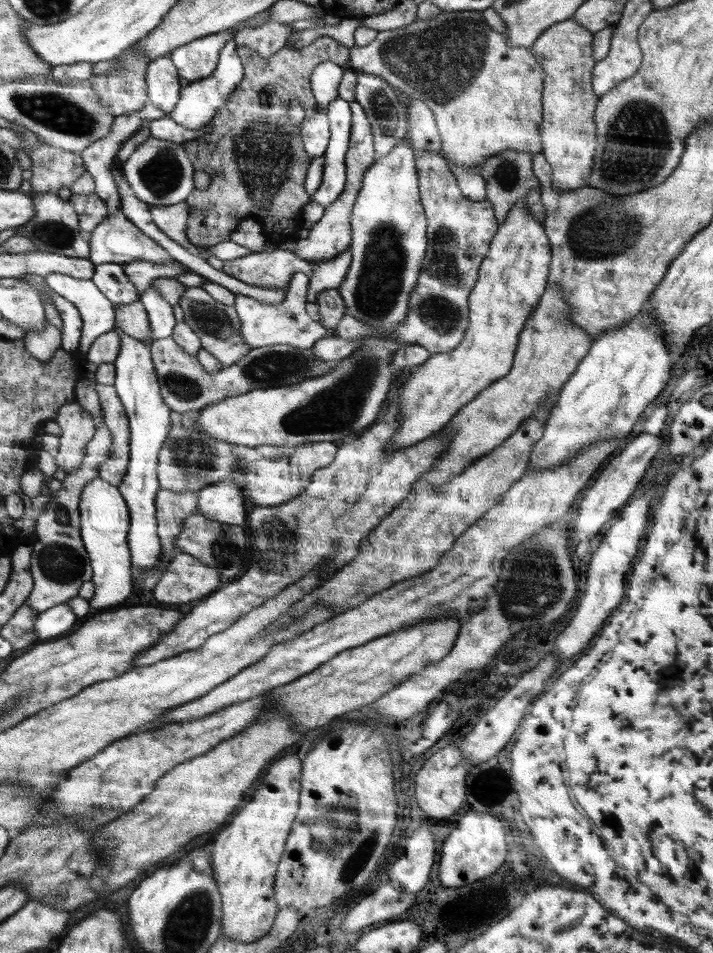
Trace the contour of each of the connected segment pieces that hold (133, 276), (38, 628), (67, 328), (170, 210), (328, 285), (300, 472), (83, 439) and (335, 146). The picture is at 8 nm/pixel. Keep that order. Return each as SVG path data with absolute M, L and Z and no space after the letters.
M131 260L130 262L122 262L124 274L132 282L132 286L139 291L140 297L143 292L151 287L152 282L161 277L175 279L178 275L186 275L187 272L182 270L181 263L155 263L144 260Z
M62 603L38 614L34 622L34 633L37 642L59 638L60 635L68 632L76 624L76 614L67 605Z
M48 291L47 294L62 319L62 347L65 351L76 353L81 341L81 326L83 325L79 310L67 298L58 293Z
M185 201L166 207L149 206L150 218L158 228L182 245L190 254L207 253L206 246L194 246L187 237L188 204Z
M346 249L333 259L327 261L315 261L312 265L312 276L309 278L307 301L314 302L316 297L322 292L330 289L338 289L348 270L352 260L350 251Z
M311 442L295 447L292 456L280 458L260 458L244 463L240 484L242 492L257 506L276 506L296 498L310 484L315 470L328 466L336 456L339 446L335 442Z
M74 401L72 406L60 407L54 420L62 430L59 451L54 458L59 468L67 473L79 470L86 456L87 444L96 432L94 420L88 413Z
M339 96L330 101L326 108L329 120L329 144L324 162L322 184L312 195L311 201L326 209L338 200L346 188L345 158L350 146L351 108L350 103Z

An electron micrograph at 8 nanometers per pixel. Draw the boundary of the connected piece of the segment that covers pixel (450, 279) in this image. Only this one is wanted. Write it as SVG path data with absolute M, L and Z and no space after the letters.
M422 152L415 158L420 203L427 218L427 249L406 318L391 337L398 348L418 344L433 355L450 352L464 338L469 323L468 297L499 224L488 200L472 201L463 196L444 157Z

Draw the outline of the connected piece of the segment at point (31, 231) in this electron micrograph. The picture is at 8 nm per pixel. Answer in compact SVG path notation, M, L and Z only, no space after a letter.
M36 192L31 197L35 206L34 217L26 225L18 226L15 235L25 236L40 251L88 259L90 239L81 232L78 214L73 210L72 204L69 201L64 202L52 192Z

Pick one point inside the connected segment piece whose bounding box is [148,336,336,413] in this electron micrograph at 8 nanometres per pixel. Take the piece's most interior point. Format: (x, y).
(185, 386)

